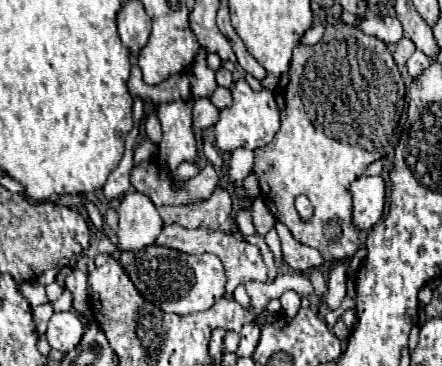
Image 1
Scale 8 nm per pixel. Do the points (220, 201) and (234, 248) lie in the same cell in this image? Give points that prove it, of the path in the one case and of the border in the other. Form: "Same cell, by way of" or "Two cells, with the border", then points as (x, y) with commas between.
Two cells, with the border (165, 226), (177, 223), (178, 225), (185, 227), (186, 229), (206, 228), (211, 230), (221, 229), (222, 231), (235, 232)

